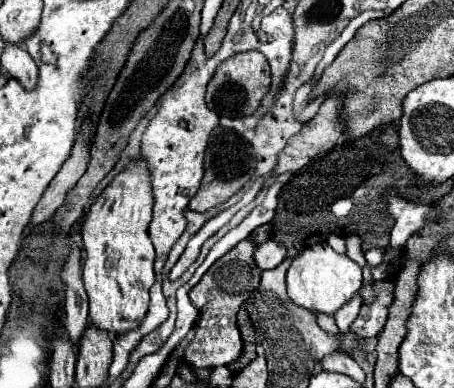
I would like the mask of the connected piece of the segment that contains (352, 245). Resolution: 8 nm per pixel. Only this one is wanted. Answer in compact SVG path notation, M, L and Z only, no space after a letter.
M357 235L346 237L346 254L362 268L367 264L361 249L362 240Z

